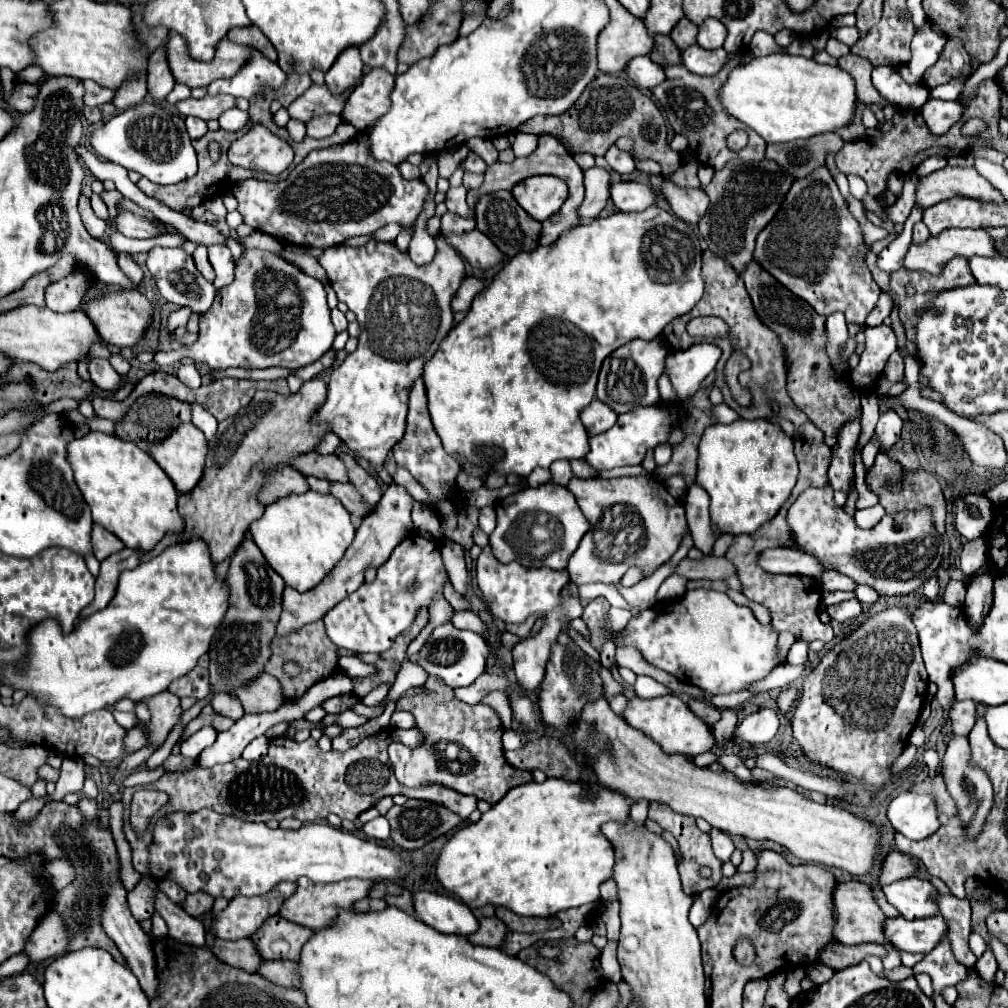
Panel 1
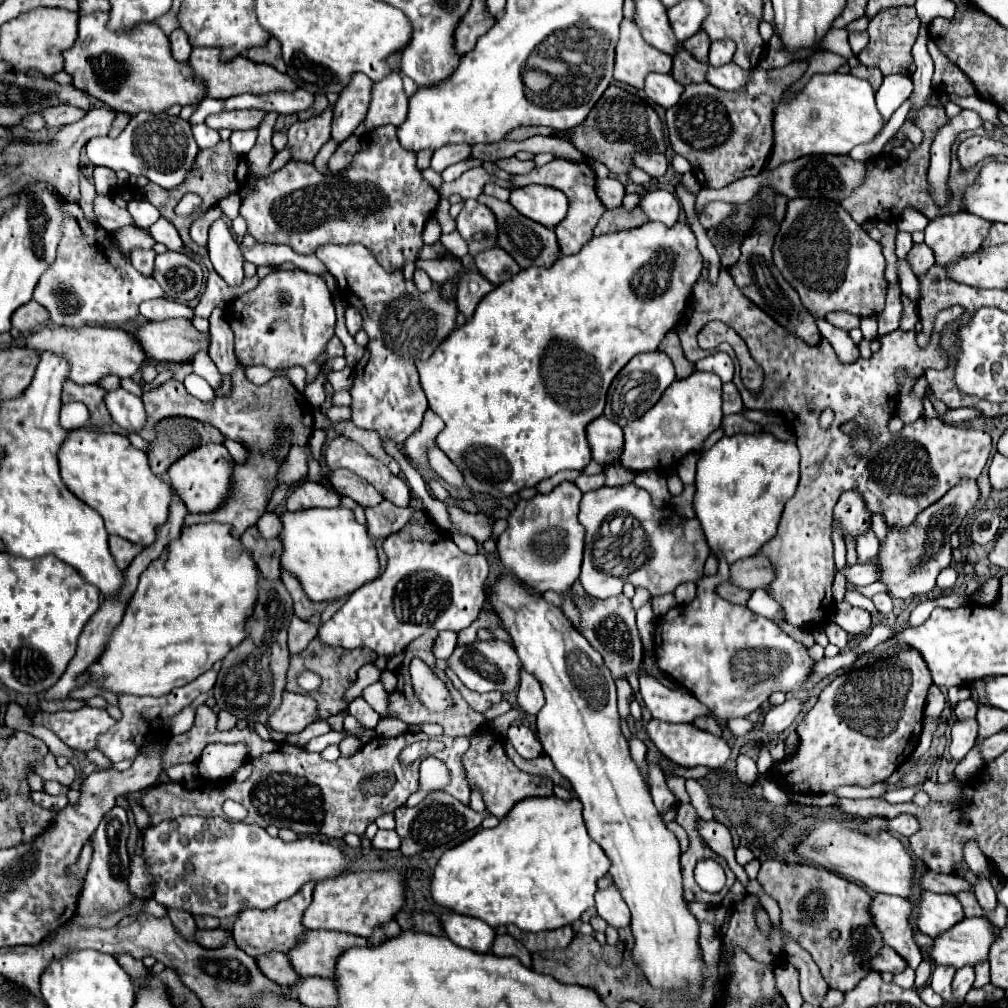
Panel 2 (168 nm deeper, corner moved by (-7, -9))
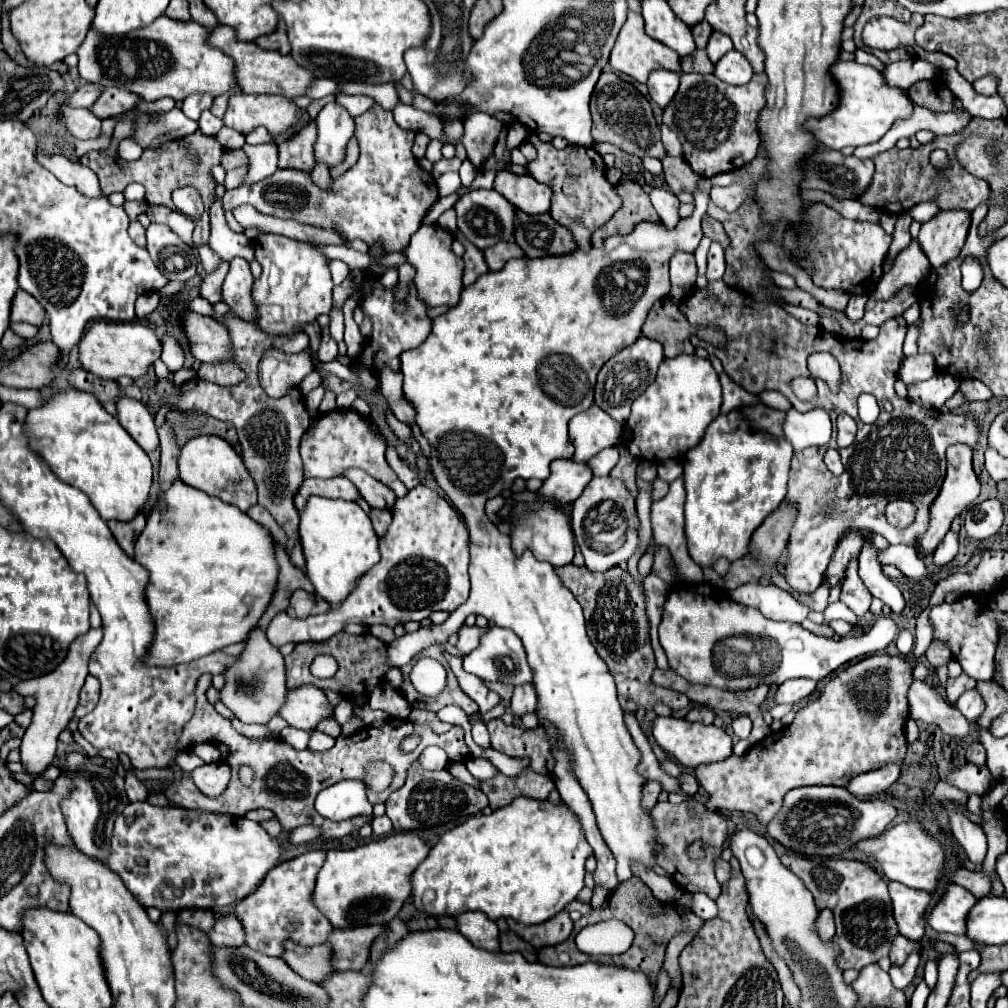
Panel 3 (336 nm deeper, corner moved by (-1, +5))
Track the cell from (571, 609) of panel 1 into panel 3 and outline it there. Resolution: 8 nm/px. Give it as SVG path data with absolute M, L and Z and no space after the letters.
M531 684L515 686L513 698L511 698L511 710L513 710L513 714L517 718L523 716L523 714L527 714L527 712L533 712L535 704L537 704L537 694L535 694L535 690L533 690Z

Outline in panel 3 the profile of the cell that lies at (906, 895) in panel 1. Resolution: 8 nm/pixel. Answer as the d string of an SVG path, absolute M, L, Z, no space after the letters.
M949 884L945 888L941 900L929 912L927 924L935 932L965 934L965 918L975 902L977 902L977 898L969 890L965 890L957 884Z

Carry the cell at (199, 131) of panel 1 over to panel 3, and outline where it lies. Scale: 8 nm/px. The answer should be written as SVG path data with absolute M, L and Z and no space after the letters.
M205 110L201 114L201 118L199 118L199 130L203 134L207 134L207 136L215 136L221 130L221 126L223 126L223 120L221 118L215 118L209 110Z

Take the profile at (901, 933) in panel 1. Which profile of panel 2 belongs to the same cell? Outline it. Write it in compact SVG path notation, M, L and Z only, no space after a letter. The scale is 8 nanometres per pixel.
M965 918L949 932L935 938L931 960L933 964L977 966L989 960L991 944L997 940L997 932L985 918Z

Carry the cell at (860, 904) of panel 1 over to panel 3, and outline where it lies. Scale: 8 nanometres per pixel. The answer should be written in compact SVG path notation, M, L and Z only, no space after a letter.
M889 882L889 896L899 934L909 940L921 940L925 930L923 916L931 900L929 894L925 890L915 890L899 882Z

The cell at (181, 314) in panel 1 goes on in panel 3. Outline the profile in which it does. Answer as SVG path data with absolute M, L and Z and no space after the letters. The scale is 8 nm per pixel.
M219 264L217 270L209 272L203 282L201 282L201 288L199 288L199 294L201 298L205 298L207 302L215 304L221 300L221 286L223 286L223 280L225 280L225 274L229 272L229 264Z

